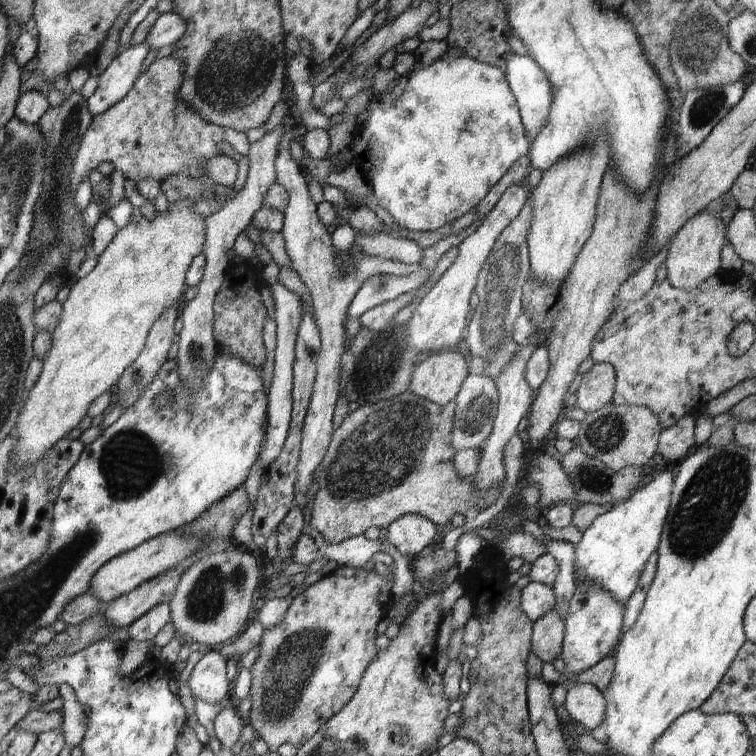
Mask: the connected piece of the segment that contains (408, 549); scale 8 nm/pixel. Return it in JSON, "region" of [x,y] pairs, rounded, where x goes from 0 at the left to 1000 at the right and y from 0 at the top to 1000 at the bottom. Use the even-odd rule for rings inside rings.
{"region":[[[556,680],[530,683],[512,696],[512,702],[512,717],[519,720],[529,733],[546,738],[586,705],[586,701],[571,688]]]}

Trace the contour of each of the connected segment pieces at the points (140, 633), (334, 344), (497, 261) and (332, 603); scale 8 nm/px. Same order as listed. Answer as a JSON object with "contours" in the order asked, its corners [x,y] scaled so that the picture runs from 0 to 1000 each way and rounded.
{"contours":[[[[224,798],[209,799],[169,828],[169,839],[180,849],[201,848],[206,839],[225,823]]],[[[380,157],[376,161],[376,177],[368,190],[368,206],[365,206],[365,242],[372,243],[382,257],[381,272],[376,276],[376,291],[372,308],[376,312],[377,331],[381,341],[386,344],[394,365],[407,380],[413,405],[415,406],[417,425],[422,434],[425,447],[425,462],[418,478],[418,503],[410,525],[410,534],[405,544],[402,561],[398,571],[398,597],[394,608],[394,632],[392,632],[392,648],[399,653],[407,652],[407,646],[415,638],[415,622],[426,611],[434,595],[442,563],[439,562],[439,549],[444,529],[450,517],[450,484],[452,470],[455,468],[455,444],[458,437],[455,421],[458,421],[458,407],[463,405],[466,396],[471,392],[474,382],[487,368],[500,362],[521,362],[521,365],[537,365],[546,360],[553,360],[550,352],[540,352],[530,347],[511,344],[509,341],[496,340],[479,341],[470,344],[471,357],[458,362],[450,362],[450,351],[444,349],[444,335],[447,331],[439,324],[438,308],[434,307],[430,296],[423,294],[419,282],[419,270],[410,259],[402,226],[397,217],[386,210],[384,204],[384,188],[396,180],[396,175],[389,159]]],[[[698,259],[688,283],[664,304],[661,312],[656,316],[653,328],[638,351],[628,378],[634,401],[624,410],[624,418],[618,429],[619,442],[615,444],[615,450],[623,471],[632,471],[638,476],[643,476],[640,496],[651,500],[652,504],[669,487],[669,481],[677,476],[677,471],[683,471],[683,466],[685,466],[687,455],[683,455],[680,447],[677,447],[677,434],[680,434],[680,423],[692,415],[689,386],[701,360],[696,312],[698,312],[698,302],[704,296],[704,288],[706,288],[704,267],[701,267],[701,259]]],[[[447,749],[389,790],[370,825],[349,832],[341,870],[332,881],[333,910],[329,918],[333,937],[325,955],[336,963],[341,978],[352,981],[356,995],[366,995],[381,981],[389,987],[407,981],[427,958],[463,929],[484,882],[497,870],[497,827],[521,799],[520,774],[521,759],[505,762],[493,754]]]]}

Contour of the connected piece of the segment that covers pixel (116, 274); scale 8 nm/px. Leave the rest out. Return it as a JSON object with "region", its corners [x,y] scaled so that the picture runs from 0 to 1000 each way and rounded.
{"region":[[[249,261],[245,263],[231,265],[225,267],[222,276],[218,280],[209,280],[206,287],[201,291],[196,291],[189,287],[183,294],[172,291],[164,302],[156,303],[153,312],[148,316],[148,320],[143,323],[140,331],[130,340],[130,347],[124,356],[111,365],[104,368],[101,374],[93,377],[93,389],[87,399],[83,401],[82,415],[79,415],[79,423],[74,430],[74,437],[67,442],[70,451],[70,459],[63,464],[63,468],[58,472],[57,484],[48,504],[48,508],[40,515],[36,522],[32,522],[32,530],[28,536],[28,544],[24,549],[19,571],[16,575],[21,575],[21,590],[16,595],[16,616],[21,619],[29,619],[29,616],[40,616],[40,614],[48,614],[53,606],[61,602],[61,598],[82,579],[87,578],[93,569],[98,569],[106,556],[115,549],[116,540],[122,534],[123,529],[127,529],[134,521],[149,517],[151,511],[163,492],[185,471],[185,466],[190,463],[193,448],[201,430],[212,421],[212,415],[220,410],[220,407],[228,407],[228,405],[237,405],[238,399],[245,396],[243,388],[247,382],[245,376],[246,360],[251,354],[251,349],[259,341],[259,337],[267,336],[270,331],[270,317],[272,317],[272,286],[267,286],[258,279],[255,272],[261,266],[254,267]]]}

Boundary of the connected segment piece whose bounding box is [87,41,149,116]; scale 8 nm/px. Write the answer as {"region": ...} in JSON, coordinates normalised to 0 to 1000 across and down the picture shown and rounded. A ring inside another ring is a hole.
{"region":[[[193,54],[185,61],[171,61],[138,93],[131,101],[130,115],[115,132],[116,146],[122,153],[138,151],[175,119],[196,69]]]}

